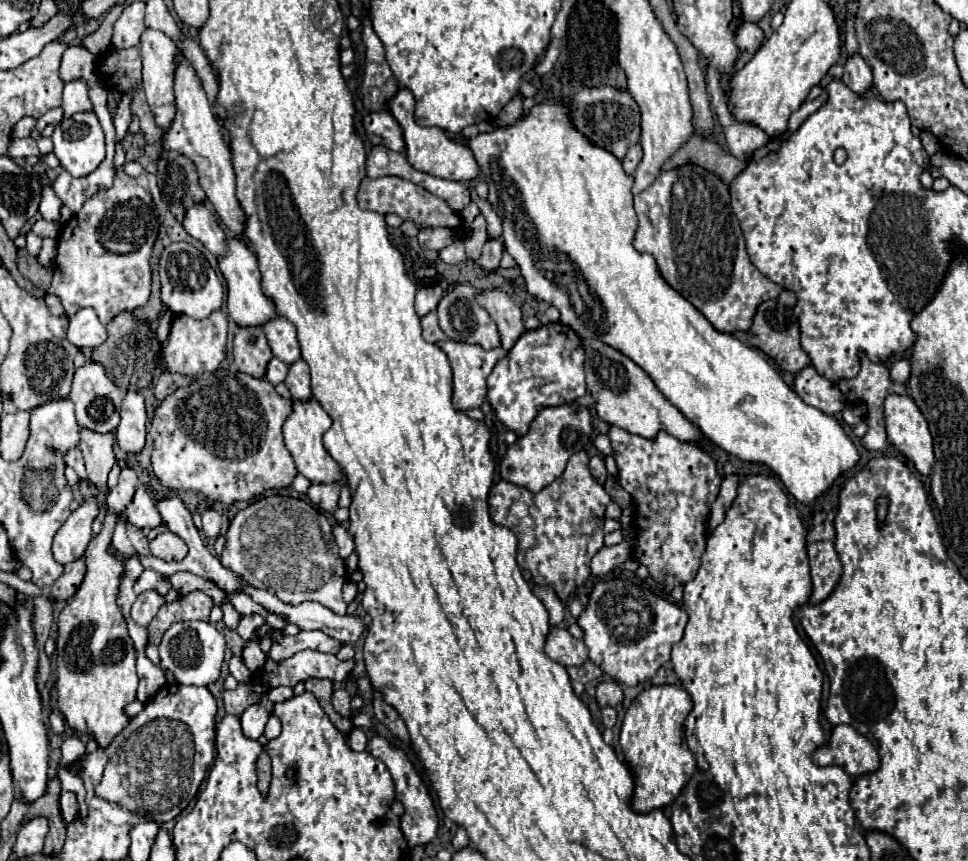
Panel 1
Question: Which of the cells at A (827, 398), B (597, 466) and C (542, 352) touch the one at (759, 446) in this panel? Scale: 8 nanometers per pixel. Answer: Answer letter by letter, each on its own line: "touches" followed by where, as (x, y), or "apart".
A: touches (811, 404)
B: apart
C: touches (571, 328)

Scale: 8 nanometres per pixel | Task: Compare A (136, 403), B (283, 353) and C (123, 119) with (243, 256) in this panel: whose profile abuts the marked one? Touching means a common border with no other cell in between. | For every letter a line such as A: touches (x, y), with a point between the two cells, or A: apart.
A: apart
B: touches (269, 320)
C: apart

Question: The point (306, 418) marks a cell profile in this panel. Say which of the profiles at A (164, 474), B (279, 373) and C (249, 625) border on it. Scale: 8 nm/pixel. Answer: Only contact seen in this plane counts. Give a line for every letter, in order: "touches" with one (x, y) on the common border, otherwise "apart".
A: touches (285, 443)
B: apart
C: apart

